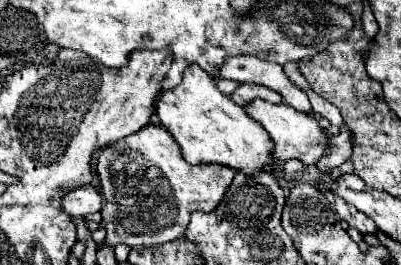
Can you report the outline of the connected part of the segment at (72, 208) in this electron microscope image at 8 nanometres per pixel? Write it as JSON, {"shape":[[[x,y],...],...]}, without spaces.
{"shape":[[[82,186],[68,192],[62,200],[62,206],[72,216],[88,216],[100,212],[102,208],[102,194],[94,186]]]}

